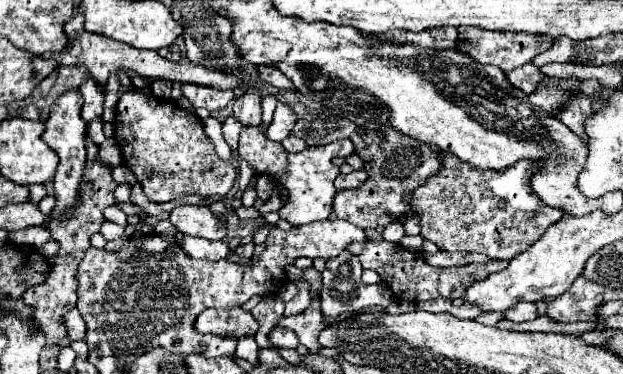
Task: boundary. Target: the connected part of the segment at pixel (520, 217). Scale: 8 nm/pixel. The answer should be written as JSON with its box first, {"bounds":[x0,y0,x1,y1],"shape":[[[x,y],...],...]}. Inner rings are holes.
{"bounds":[410,153,564,261],"shape":[[[440,153],[440,157],[444,169],[418,187],[410,199],[412,211],[420,217],[420,233],[444,251],[474,251],[490,259],[510,261],[564,215],[544,203],[528,205],[528,195],[534,195],[528,185],[532,173],[532,163],[528,161],[518,161],[512,169],[502,169],[500,173],[478,173],[478,169],[456,161],[450,153]]]}

